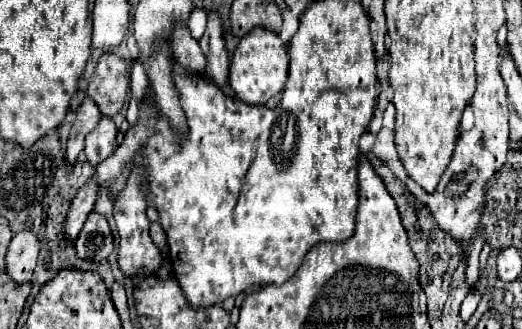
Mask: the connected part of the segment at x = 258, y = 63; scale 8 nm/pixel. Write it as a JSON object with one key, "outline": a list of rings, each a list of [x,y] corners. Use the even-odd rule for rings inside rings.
{"outline":[[[256,27],[252,33],[244,35],[236,47],[230,63],[228,83],[236,97],[248,105],[266,105],[266,101],[284,89],[288,77],[288,51],[286,45],[274,31]]]}

